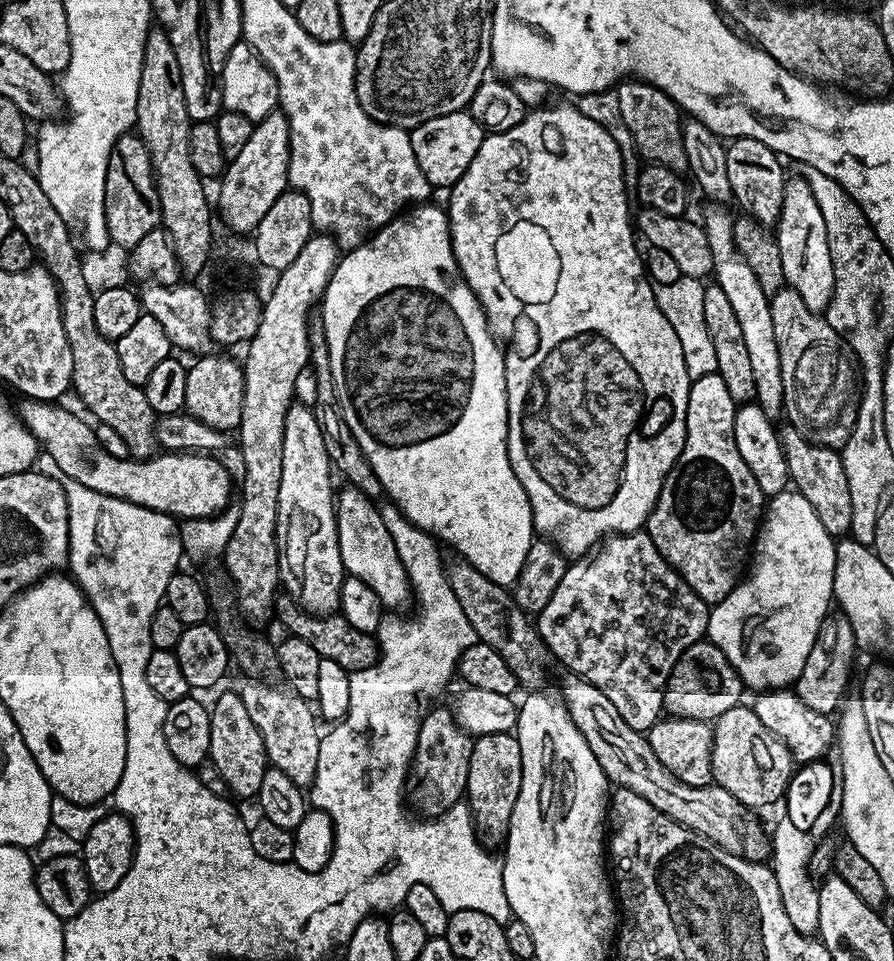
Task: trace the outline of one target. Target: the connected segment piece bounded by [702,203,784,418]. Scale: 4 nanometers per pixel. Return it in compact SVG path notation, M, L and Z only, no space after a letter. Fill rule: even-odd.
M709 203L704 212L702 227L706 234L706 242L710 242L710 254L714 269L714 282L726 293L726 299L734 309L738 318L746 351L750 357L754 373L754 386L756 387L755 403L761 410L773 418L781 415L784 406L784 386L782 384L782 362L778 358L778 344L774 338L774 320L770 318L770 296L763 292L759 278L754 270L740 256L734 244L734 230L732 229L733 213L728 213L727 207Z

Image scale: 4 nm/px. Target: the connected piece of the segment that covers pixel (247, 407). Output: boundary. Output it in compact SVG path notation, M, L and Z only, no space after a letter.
M314 234L302 246L298 258L286 266L275 277L276 285L272 288L268 300L263 301L262 318L258 322L258 330L252 340L247 341L248 357L242 360L244 370L244 405L238 435L240 435L240 456L244 459L244 485L239 485L238 496L244 501L238 504L240 517L238 526L234 526L234 534L230 534L230 542L222 553L223 571L226 573L238 601L238 607L249 621L264 620L274 612L276 597L281 591L280 582L280 550L276 547L276 515L278 514L278 490L282 482L282 438L286 430L286 414L294 403L294 378L309 367L308 325L312 307L319 305L324 299L324 291L336 269L336 261L340 259L342 249L331 235Z

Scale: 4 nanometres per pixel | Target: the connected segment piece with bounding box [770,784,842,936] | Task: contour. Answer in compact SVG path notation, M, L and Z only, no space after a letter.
M836 784L832 790L830 800L824 811L817 817L810 832L797 830L785 814L779 817L775 830L772 830L770 867L775 874L779 893L782 894L782 906L786 910L786 916L790 924L799 933L815 935L818 931L818 915L820 897L819 887L813 881L808 870L810 856L813 852L816 840L832 830L839 821L841 810L841 790Z

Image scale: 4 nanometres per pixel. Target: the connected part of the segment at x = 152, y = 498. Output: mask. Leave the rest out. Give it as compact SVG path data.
M24 398L19 402L20 419L32 432L39 447L52 455L53 462L60 467L61 477L90 490L98 490L108 496L120 496L126 502L134 502L138 506L184 520L207 520L209 516L217 515L229 507L231 500L228 499L234 496L232 476L224 469L223 462L216 460L220 458L215 455L165 451L147 458L119 460L102 450L95 427L91 423L88 425L82 417L75 416L70 409L59 408L59 403L46 400Z

